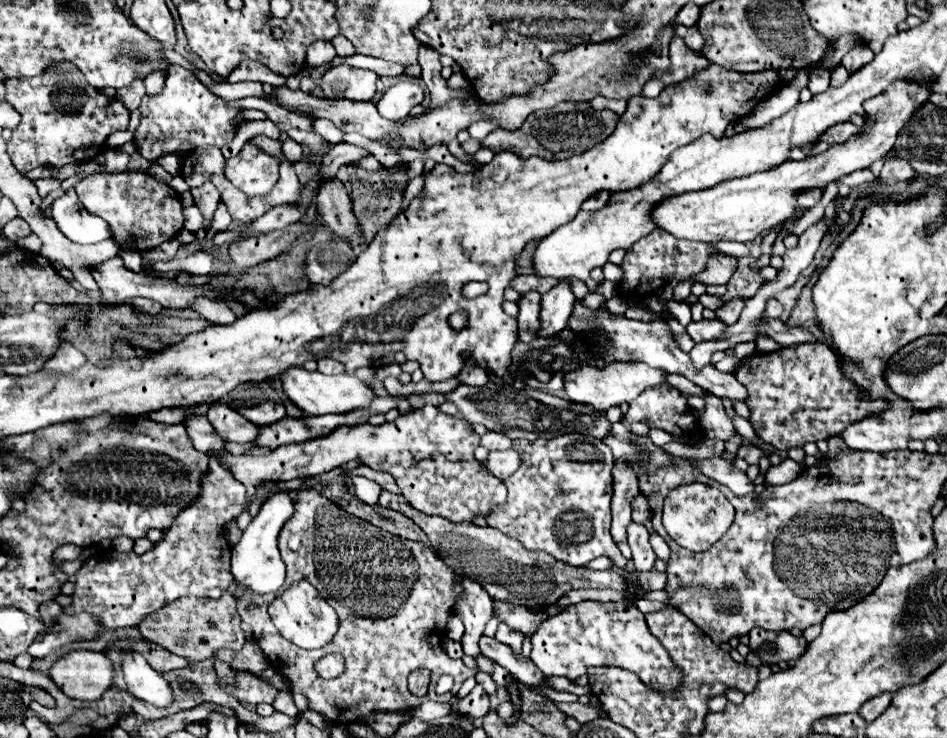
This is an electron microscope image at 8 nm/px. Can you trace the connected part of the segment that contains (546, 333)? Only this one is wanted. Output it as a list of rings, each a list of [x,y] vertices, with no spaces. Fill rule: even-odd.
[[[560,281],[556,287],[552,287],[548,293],[542,295],[542,311],[540,311],[540,337],[550,337],[560,333],[574,309],[574,293],[568,281]]]

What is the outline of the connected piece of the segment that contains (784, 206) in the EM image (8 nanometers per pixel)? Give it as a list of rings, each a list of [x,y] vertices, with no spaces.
[[[894,81],[884,93],[872,97],[864,103],[868,111],[866,129],[854,137],[850,137],[842,145],[834,145],[832,149],[812,155],[804,161],[784,161],[768,171],[758,171],[748,177],[728,179],[720,185],[714,185],[704,191],[684,193],[680,197],[670,197],[662,201],[652,217],[660,229],[668,229],[678,239],[688,241],[752,241],[754,237],[770,231],[778,223],[784,223],[798,209],[798,195],[810,187],[824,187],[836,179],[846,177],[852,171],[866,169],[874,161],[884,159],[888,151],[894,147],[894,141],[904,127],[904,123],[914,115],[914,111],[928,101],[930,87],[914,85],[906,81]]]

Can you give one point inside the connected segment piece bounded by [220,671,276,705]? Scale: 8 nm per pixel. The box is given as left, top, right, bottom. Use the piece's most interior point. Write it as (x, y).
(250, 689)

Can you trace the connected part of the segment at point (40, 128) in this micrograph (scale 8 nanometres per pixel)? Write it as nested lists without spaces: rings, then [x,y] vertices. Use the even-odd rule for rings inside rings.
[[[68,61],[56,65],[56,69],[44,69],[44,73],[36,77],[6,79],[4,87],[6,87],[4,99],[22,115],[20,125],[16,127],[12,139],[8,141],[8,155],[12,157],[12,163],[20,173],[28,173],[30,169],[40,165],[64,167],[68,163],[74,165],[88,163],[102,151],[106,137],[114,131],[124,131],[130,121],[130,113],[124,105],[120,109],[120,103],[116,99],[106,97],[96,87],[88,85],[88,81],[84,81],[84,75],[74,65],[68,65]]]

